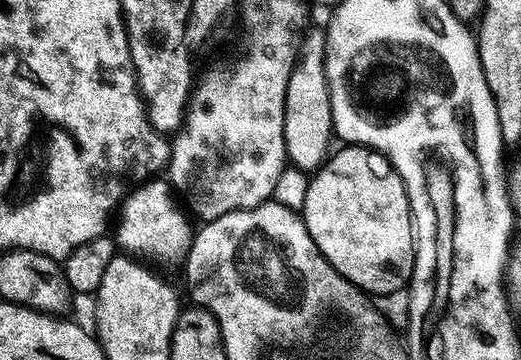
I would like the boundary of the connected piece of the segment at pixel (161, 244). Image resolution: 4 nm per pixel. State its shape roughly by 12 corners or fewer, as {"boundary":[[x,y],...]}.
{"boundary":[[160,177],[120,208],[117,246],[181,262],[194,229]]}

